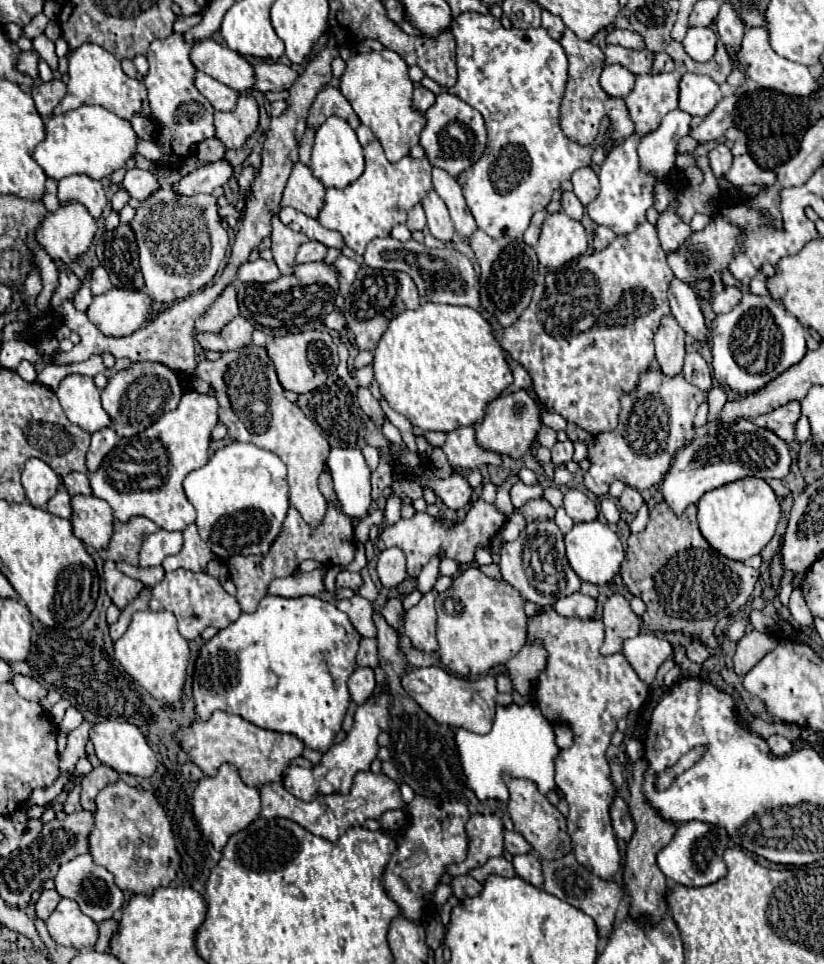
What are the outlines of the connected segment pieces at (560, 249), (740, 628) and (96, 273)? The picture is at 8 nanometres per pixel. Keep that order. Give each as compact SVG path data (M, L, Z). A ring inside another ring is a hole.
M565 211L549 213L543 227L541 237L537 243L537 257L539 263L557 269L563 263L583 255L587 251L587 233L581 221L571 219Z
M733 620L727 629L727 633L725 633L725 635L727 635L727 639L731 639L731 641L739 641L739 639L741 639L745 634L747 624L747 620Z
M101 265L95 267L95 269L93 269L93 277L91 277L91 293L93 293L93 295L103 295L103 293L107 293L111 287L113 287L113 285L111 285L111 281L109 281L107 271L105 271Z

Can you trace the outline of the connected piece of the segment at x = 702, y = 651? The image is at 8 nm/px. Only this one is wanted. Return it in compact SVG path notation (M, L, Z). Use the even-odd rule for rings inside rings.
M696 640L692 641L686 647L686 653L689 659L701 659L701 663L703 663L703 661L709 657L709 651L707 651L707 647L705 647L703 643Z

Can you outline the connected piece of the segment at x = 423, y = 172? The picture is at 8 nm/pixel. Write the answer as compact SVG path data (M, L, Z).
M377 139L363 147L365 155L365 171L363 175L347 185L345 189L327 189L323 209L317 215L317 221L331 231L341 233L343 243L353 249L357 255L363 255L367 243L375 237L387 237L391 229L399 223L405 223L407 211L417 205L431 185L431 165L429 159L415 159L405 155L401 161L387 161L383 147Z

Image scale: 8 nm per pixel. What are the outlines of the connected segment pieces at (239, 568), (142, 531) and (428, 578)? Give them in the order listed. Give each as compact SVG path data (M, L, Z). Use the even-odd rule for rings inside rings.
M323 471L319 475L319 489L327 501L327 513L323 517L323 521L317 527L309 527L301 515L297 513L295 507L291 507L287 511L285 523L281 527L281 535L277 535L277 539L273 541L273 547L269 547L269 551L265 555L231 555L227 559L223 559L229 577L233 579L235 587L237 587L237 603L241 605L243 613L253 613L257 603L267 595L267 585L271 579L275 577L287 577L291 575L305 559L315 559L319 563L323 563L325 567L329 565L345 565L349 561L353 561L355 555L355 537L353 537L353 519L349 519L343 511L341 511L341 503L333 491L333 479L327 471Z
M131 517L127 523L115 521L111 541L105 549L107 557L111 561L127 561L131 565L137 565L137 551L141 547L141 541L155 531L159 531L159 527L147 517Z
M433 555L433 559L423 567L423 571L419 573L417 577L417 589L421 593L427 593L433 589L435 585L435 579L439 575L439 561L441 561L441 555Z

